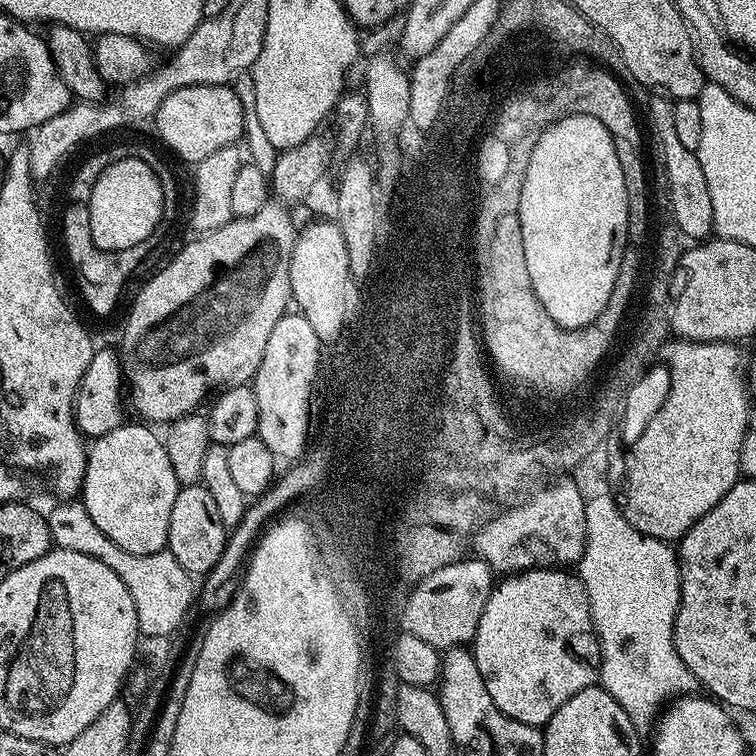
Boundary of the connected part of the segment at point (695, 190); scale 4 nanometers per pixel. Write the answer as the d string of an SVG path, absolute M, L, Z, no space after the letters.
M656 94L648 104L648 120L652 123L652 132L660 143L660 156L664 159L664 176L668 179L668 204L672 207L671 219L680 230L681 237L692 242L703 242L713 235L714 206L710 202L710 186L706 186L706 173L702 170L702 162L698 162L695 152L686 150L678 139L678 133L674 127L674 103L667 95Z

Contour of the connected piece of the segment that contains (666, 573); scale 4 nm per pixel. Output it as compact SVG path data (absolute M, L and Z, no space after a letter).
M611 495L602 498L590 498L585 503L584 514L586 516L586 542L584 543L584 553L578 565L578 577L584 584L585 592L588 595L593 630L596 632L596 637L600 643L598 680L605 690L612 695L614 702L618 702L618 706L622 706L622 710L626 710L626 714L630 718L630 722L636 727L637 732L644 734L655 725L665 705L675 700L677 696L695 693L698 688L694 674L690 674L690 670L686 670L686 662L682 662L682 658L678 658L678 650L674 650L674 622L681 600L679 557L667 541L650 538L649 535L634 530L634 526L630 526L630 522L626 522L624 511L620 509L619 503Z

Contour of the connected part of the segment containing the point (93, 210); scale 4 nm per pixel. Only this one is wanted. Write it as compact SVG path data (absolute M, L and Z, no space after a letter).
M138 157L123 158L122 161L114 162L106 170L102 170L101 176L92 184L87 194L90 234L94 234L94 242L99 248L107 252L121 252L130 246L138 246L153 239L153 232L163 218L163 192L154 170L146 162L140 161Z

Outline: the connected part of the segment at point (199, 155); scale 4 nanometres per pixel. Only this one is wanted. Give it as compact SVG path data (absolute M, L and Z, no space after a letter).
M215 84L214 86L186 86L182 90L174 90L162 102L162 106L156 111L154 125L160 140L176 156L189 160L189 165L196 165L202 158L214 154L214 150L231 148L244 135L244 107L238 98L235 87L227 84Z

